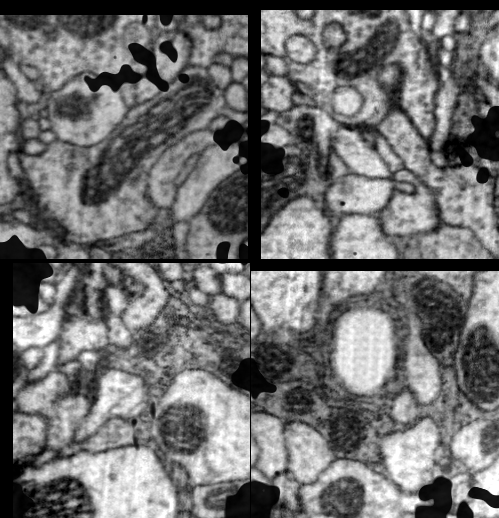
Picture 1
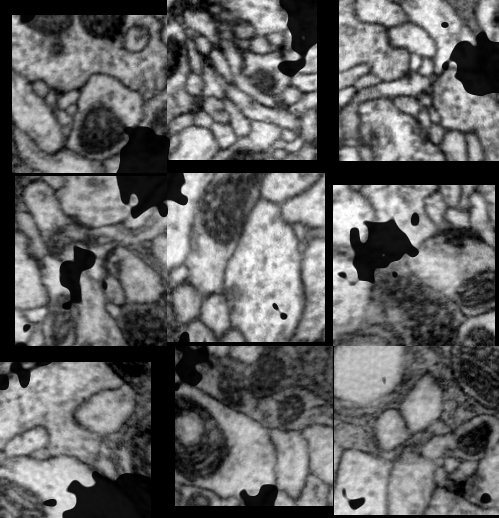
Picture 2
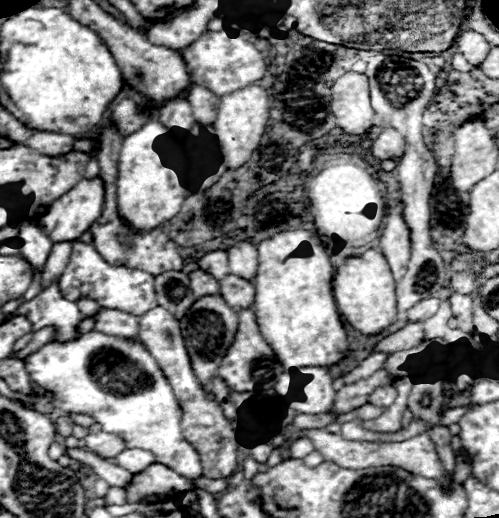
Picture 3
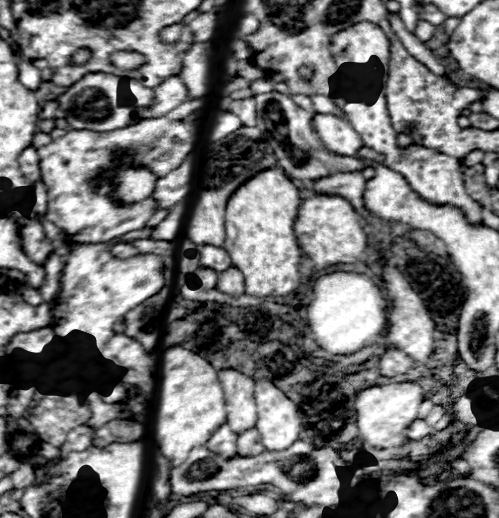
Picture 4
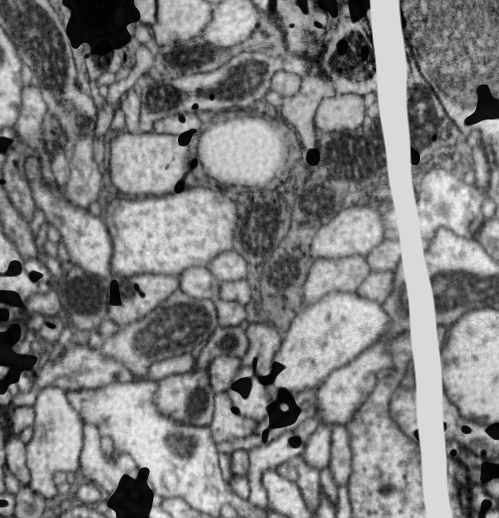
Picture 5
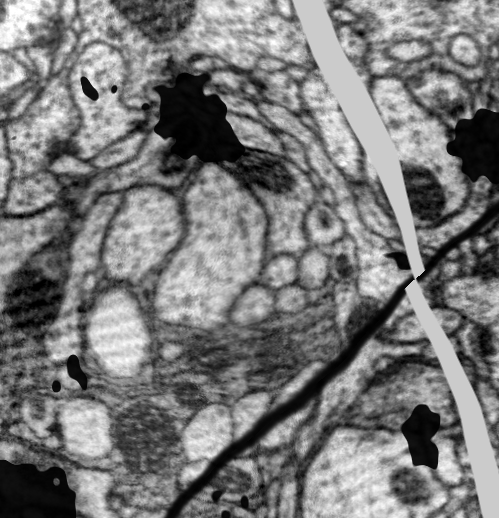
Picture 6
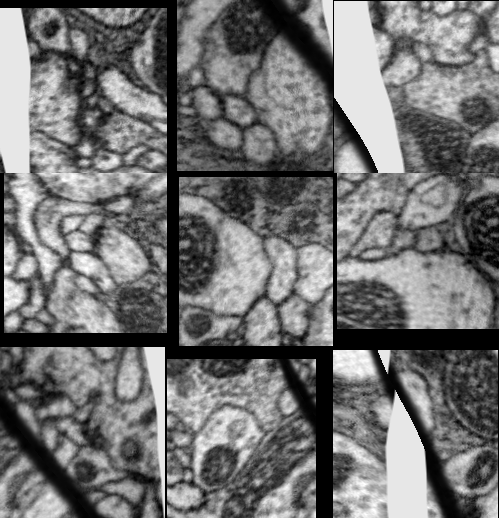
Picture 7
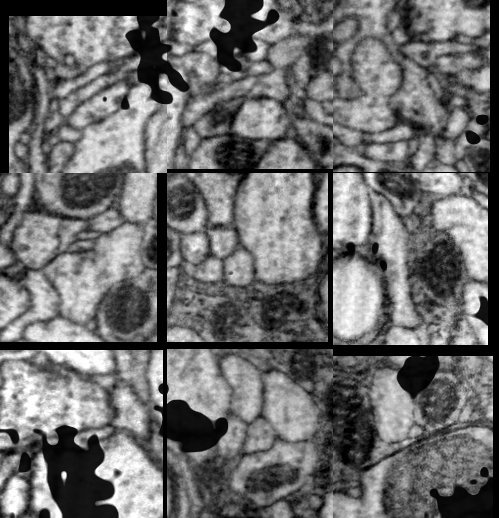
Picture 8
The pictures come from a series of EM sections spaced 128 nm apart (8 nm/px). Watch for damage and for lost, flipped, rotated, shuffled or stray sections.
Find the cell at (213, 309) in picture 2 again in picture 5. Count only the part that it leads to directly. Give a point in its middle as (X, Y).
(200, 280)

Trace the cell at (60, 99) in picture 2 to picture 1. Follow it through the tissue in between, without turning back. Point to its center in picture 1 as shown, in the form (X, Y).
(26, 90)

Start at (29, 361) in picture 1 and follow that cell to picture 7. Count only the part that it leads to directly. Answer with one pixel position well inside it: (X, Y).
(37, 301)

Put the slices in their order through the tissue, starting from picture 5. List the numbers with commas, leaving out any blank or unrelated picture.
5, 3, 8, 6, 4, 1, 7, 2

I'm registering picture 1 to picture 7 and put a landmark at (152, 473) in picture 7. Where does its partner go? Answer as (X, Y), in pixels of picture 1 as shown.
(371, 119)

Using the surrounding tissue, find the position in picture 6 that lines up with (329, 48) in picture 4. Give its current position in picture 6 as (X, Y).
(125, 73)

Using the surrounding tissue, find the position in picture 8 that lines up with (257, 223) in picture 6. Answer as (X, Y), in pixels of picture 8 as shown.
(244, 212)

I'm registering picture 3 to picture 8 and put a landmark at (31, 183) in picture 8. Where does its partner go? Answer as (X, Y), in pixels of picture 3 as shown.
(68, 386)

